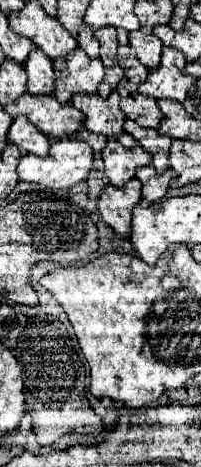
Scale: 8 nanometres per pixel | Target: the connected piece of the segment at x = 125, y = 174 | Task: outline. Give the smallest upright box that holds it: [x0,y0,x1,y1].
[103,139,151,187]

